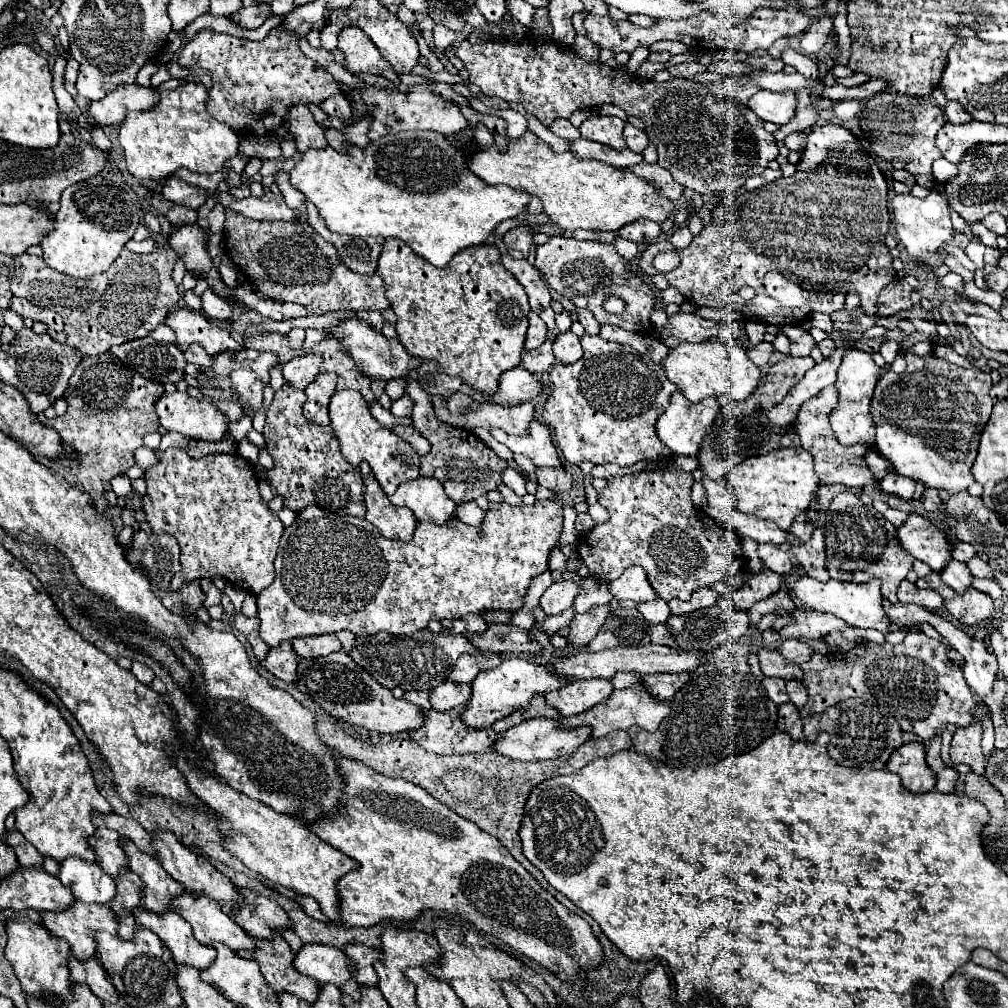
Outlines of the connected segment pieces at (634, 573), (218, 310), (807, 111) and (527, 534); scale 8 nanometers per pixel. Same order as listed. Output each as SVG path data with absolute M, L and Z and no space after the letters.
M628 567L616 581L612 581L608 585L608 591L618 599L632 599L636 603L644 603L644 601L652 601L656 599L654 589L650 587L646 573L642 571L642 567Z
M212 289L202 293L202 311L212 319L230 319L232 317L232 303L222 295L216 295Z
M798 89L796 91L796 99L798 99L798 107L796 107L796 115L792 117L792 121L788 121L786 125L780 125L778 131L774 133L774 137L780 141L790 133L804 133L810 131L816 121L818 121L818 111L814 107L814 99L810 95L808 89Z
M544 499L534 505L492 503L480 527L450 519L446 525L418 523L414 539L386 539L378 529L360 517L330 513L316 505L296 515L296 521L284 529L274 561L276 577L270 587L258 593L260 637L276 647L282 641L304 635L324 635L348 629L354 635L388 631L392 635L412 635L424 629L430 619L456 619L484 609L516 611L528 591L530 579L548 571L548 557L558 545L562 533L560 499Z

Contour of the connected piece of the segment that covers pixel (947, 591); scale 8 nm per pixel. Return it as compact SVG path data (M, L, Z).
M928 575L928 577L920 577L916 581L916 585L920 589L934 589L942 595L944 599L944 607L946 611L958 619L962 625L974 625L980 623L984 619L988 619L994 611L992 599L986 593L976 591L974 587L968 587L964 595L958 595L954 589L946 587L946 583L942 583L942 579L938 579L938 575Z

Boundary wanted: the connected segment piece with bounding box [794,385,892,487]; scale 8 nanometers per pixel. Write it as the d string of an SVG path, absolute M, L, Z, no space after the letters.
M830 385L818 393L818 397L804 403L798 411L798 417L794 421L794 431L800 437L800 443L810 455L814 457L814 469L818 471L822 483L844 483L848 487L862 487L862 485L876 485L882 481L886 473L890 473L892 465L878 453L874 445L842 445L832 435L830 429L830 411L838 405L838 389L836 385Z

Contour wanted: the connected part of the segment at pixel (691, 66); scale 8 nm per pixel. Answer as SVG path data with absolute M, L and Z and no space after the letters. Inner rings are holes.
M688 61L688 63L680 63L680 65L670 65L670 67L666 67L666 71L668 71L672 77L692 77L694 73L706 71L706 67L700 65L700 63Z

